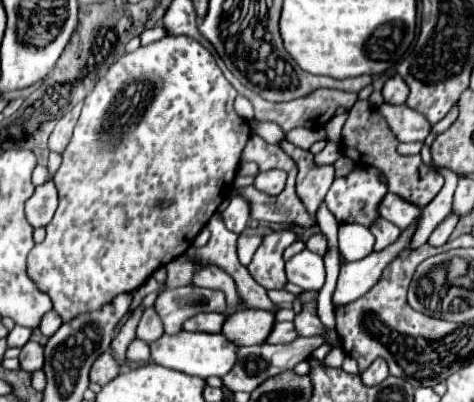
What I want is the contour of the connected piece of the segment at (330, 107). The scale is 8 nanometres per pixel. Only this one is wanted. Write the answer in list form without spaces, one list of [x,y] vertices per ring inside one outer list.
[[[237,87],[237,91],[241,95],[245,95],[253,107],[255,107],[255,117],[261,119],[261,121],[273,121],[277,123],[283,133],[291,131],[293,127],[309,127],[309,129],[323,129],[327,125],[327,121],[335,115],[335,111],[339,107],[345,107],[349,109],[355,101],[357,101],[357,93],[347,93],[347,91],[339,91],[339,89],[317,89],[313,91],[311,95],[307,97],[301,97],[301,99],[295,99],[295,101],[289,101],[289,103],[269,103],[265,99],[261,99],[257,93],[249,91],[247,87]]]

